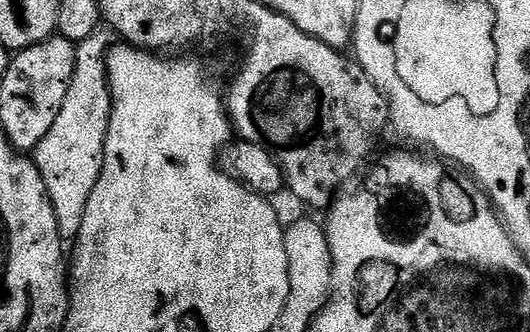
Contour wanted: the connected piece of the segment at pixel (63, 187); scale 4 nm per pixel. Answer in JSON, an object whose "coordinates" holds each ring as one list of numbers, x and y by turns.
{"coordinates":[[101,30,76,45,74,78,70,82,70,90,66,90,66,102,62,102,62,110,58,110,54,126,50,126,50,134,46,134,34,150,34,163,46,182,48,197,58,218,58,230,68,242,75,241,80,233,90,194,104,165,104,143,113,113,107,62,113,47,112,39,111,31]]}

